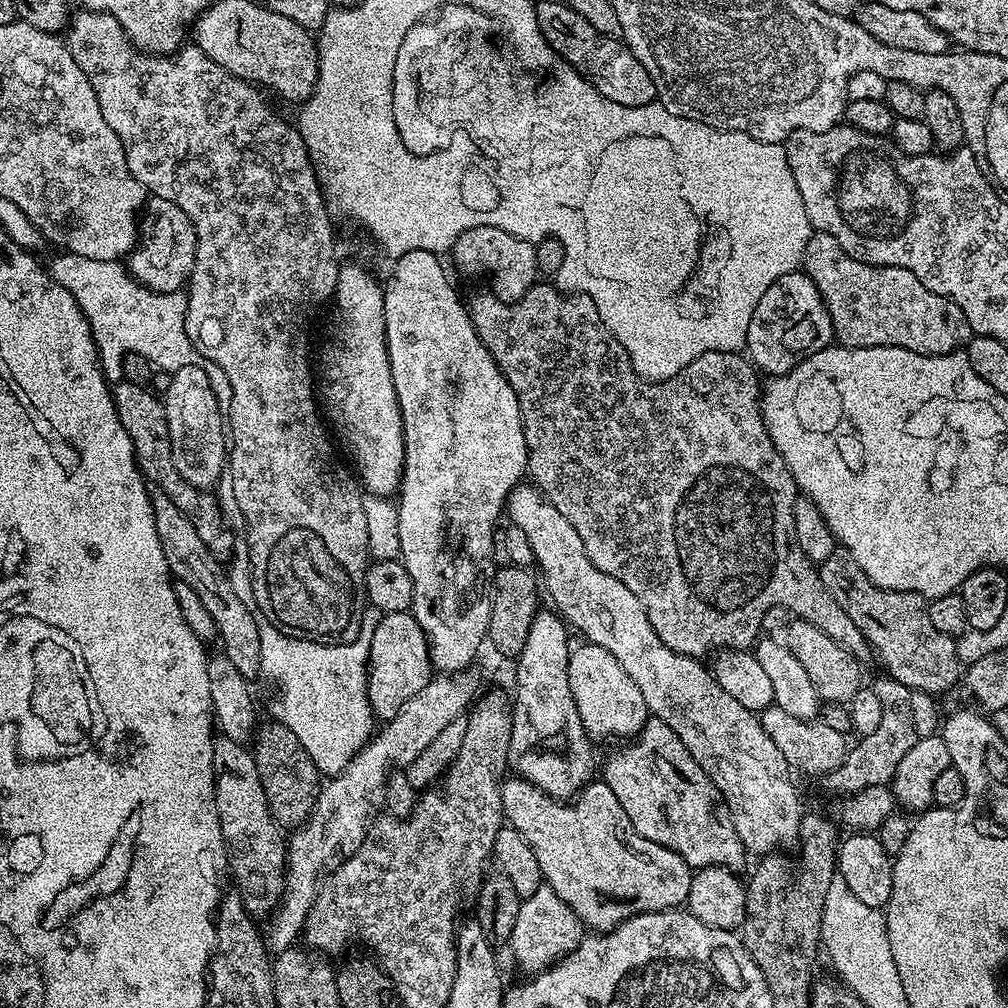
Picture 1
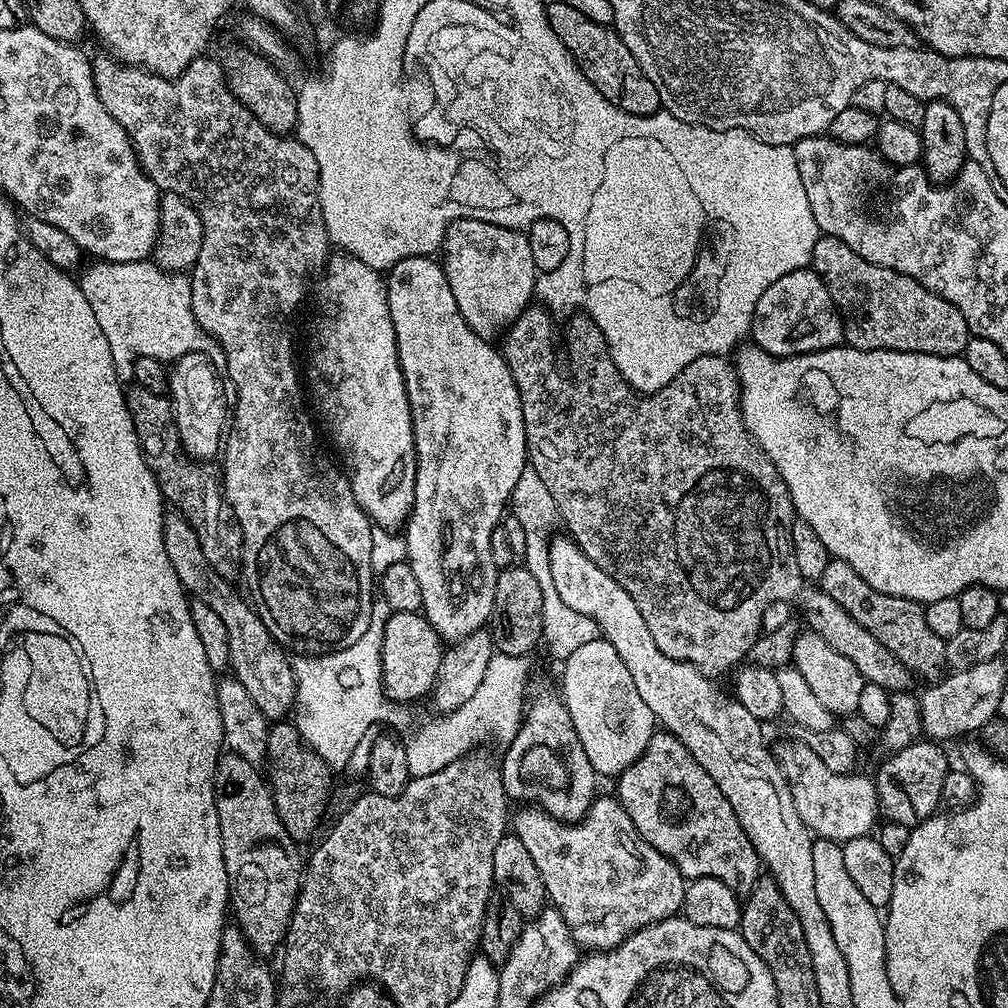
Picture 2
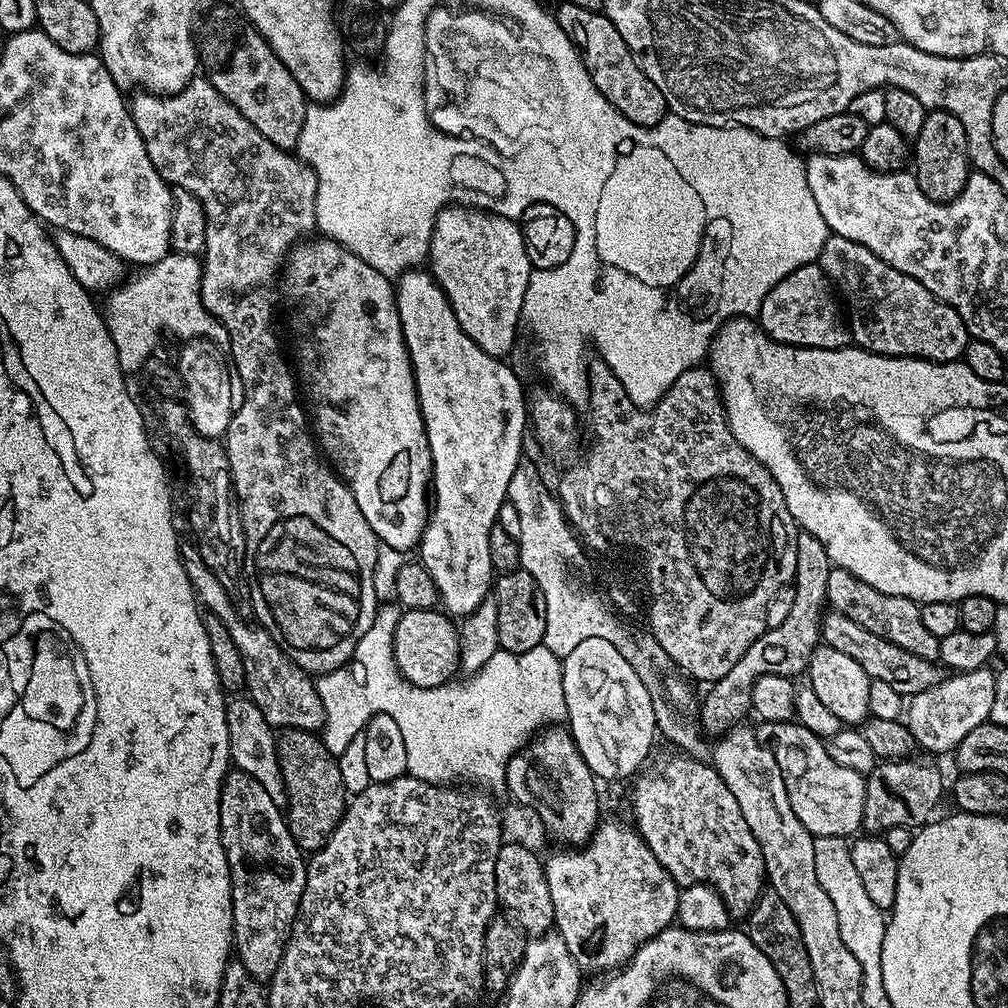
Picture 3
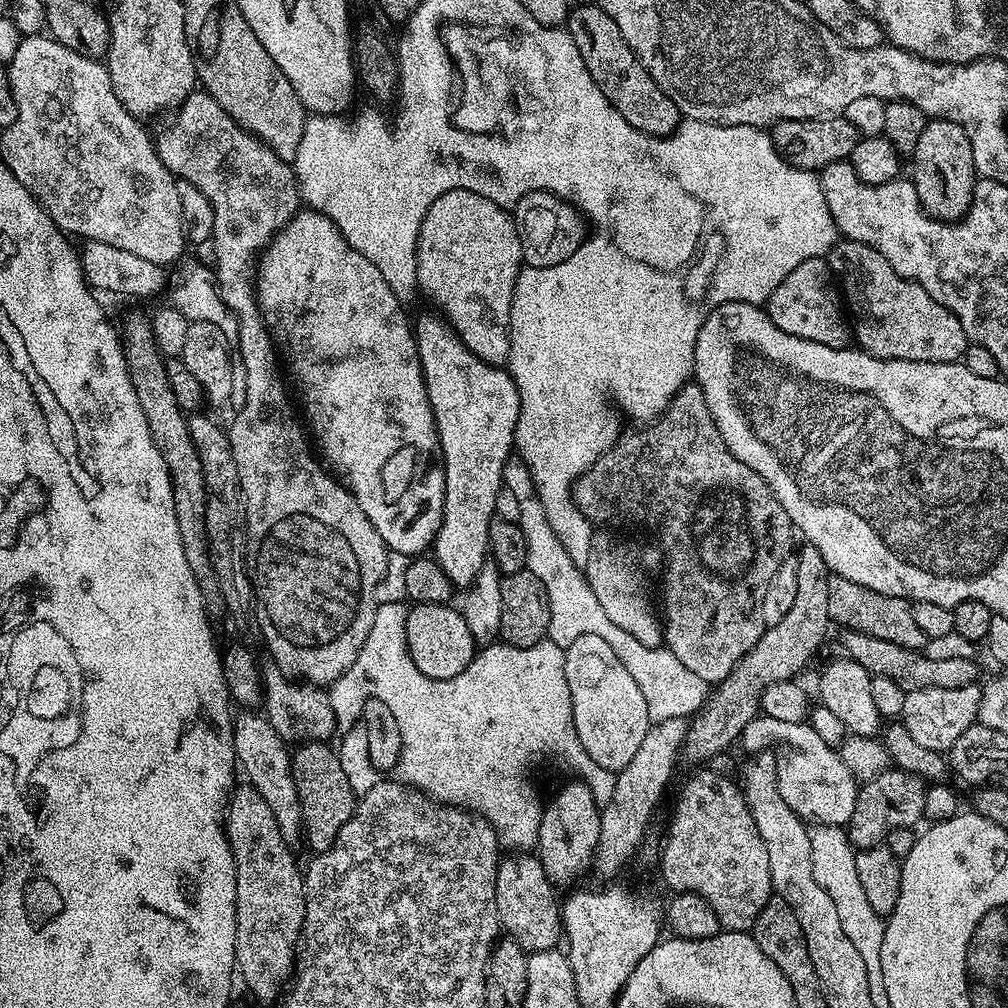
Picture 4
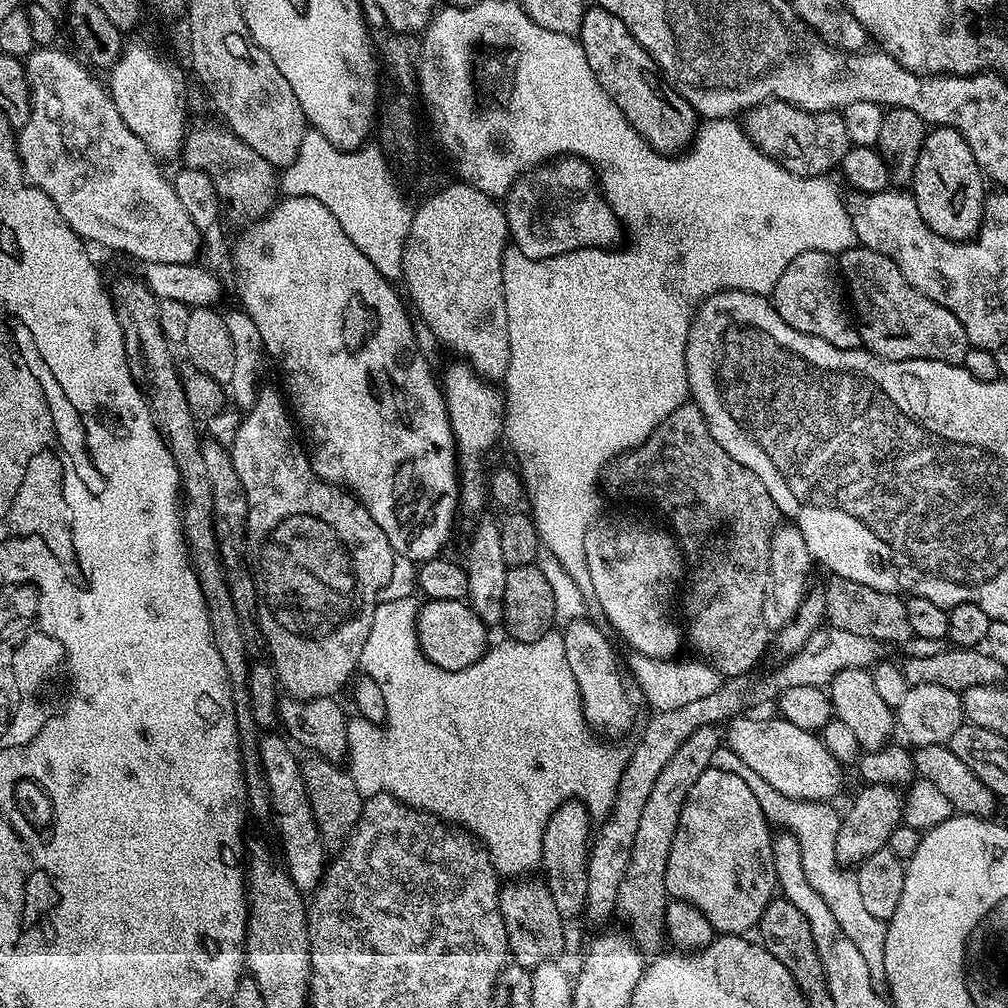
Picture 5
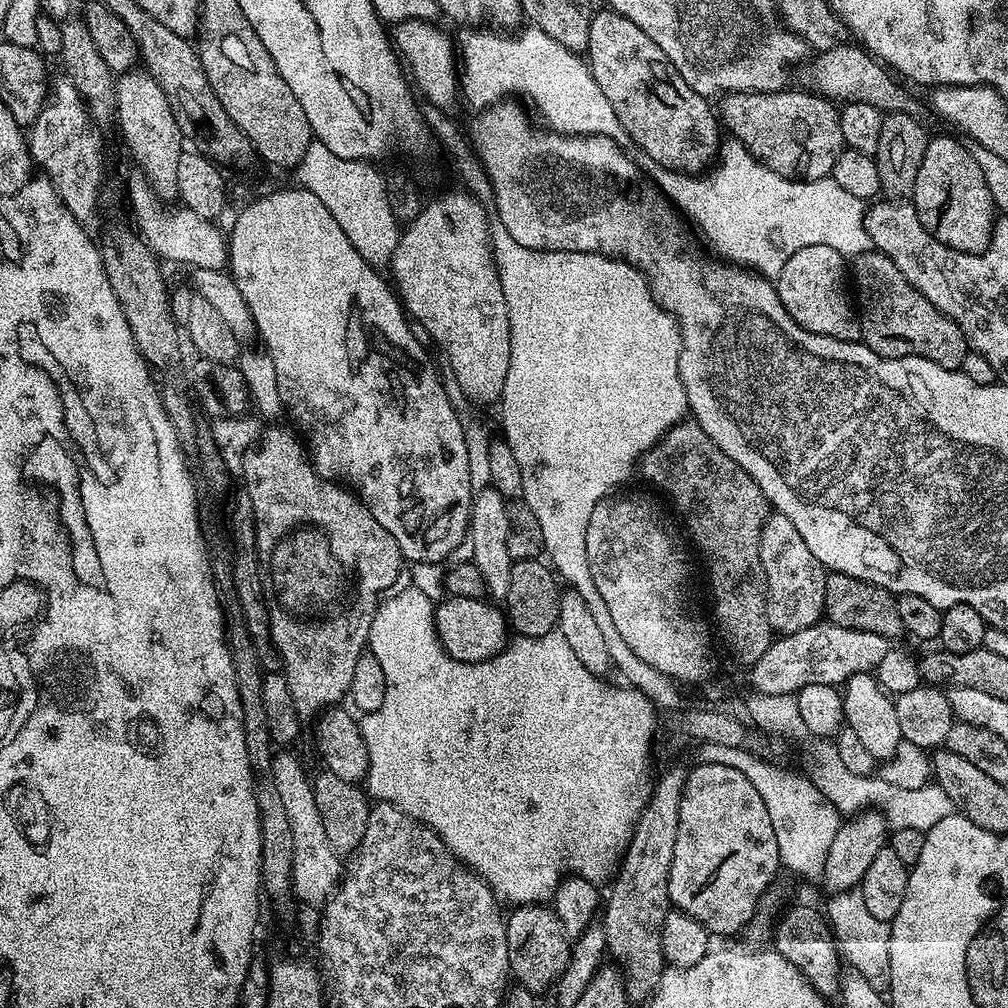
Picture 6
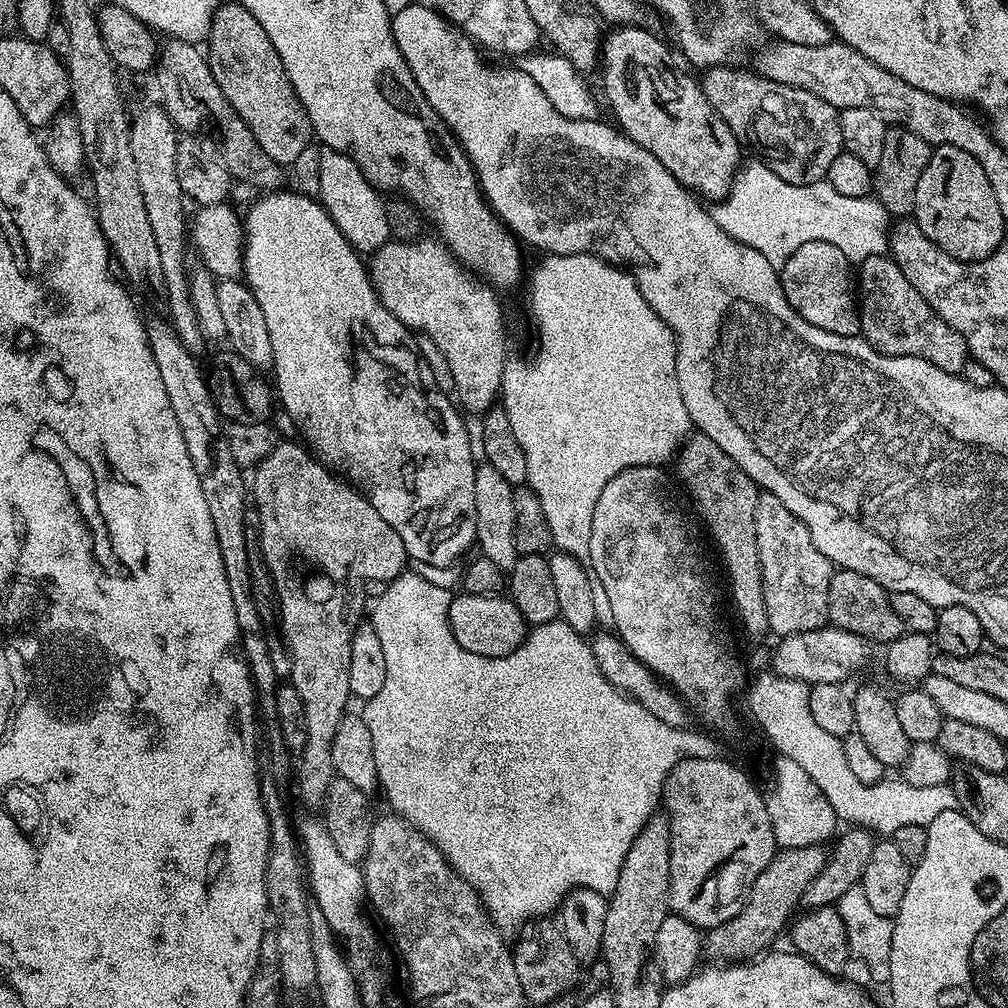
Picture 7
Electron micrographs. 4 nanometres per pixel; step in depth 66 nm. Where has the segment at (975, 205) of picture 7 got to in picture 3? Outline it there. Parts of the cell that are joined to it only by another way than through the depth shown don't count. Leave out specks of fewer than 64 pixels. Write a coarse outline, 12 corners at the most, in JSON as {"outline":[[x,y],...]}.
{"outline":[[929,111],[914,138],[922,194],[953,200],[966,186],[968,139],[949,112]]}

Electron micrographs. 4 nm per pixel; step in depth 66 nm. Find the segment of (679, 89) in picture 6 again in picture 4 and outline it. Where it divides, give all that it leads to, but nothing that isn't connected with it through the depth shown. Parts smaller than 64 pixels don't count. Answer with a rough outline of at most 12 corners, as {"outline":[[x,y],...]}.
{"outline":[[599,3],[566,31],[630,126],[667,136],[682,119]]}

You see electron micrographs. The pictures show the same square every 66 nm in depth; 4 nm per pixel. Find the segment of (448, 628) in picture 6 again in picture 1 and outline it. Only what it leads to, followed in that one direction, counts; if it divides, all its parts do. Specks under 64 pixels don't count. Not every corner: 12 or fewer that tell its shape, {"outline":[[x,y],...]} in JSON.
{"outline":[[411,611],[383,613],[370,638],[368,701],[394,718],[433,675]]}

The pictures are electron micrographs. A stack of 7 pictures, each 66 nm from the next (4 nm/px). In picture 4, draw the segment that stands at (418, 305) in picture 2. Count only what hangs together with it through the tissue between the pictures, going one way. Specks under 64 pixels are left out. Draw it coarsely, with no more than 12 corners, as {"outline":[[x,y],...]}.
{"outline":[[439,315],[414,352],[440,439],[434,559],[457,589],[489,559],[520,399]]}

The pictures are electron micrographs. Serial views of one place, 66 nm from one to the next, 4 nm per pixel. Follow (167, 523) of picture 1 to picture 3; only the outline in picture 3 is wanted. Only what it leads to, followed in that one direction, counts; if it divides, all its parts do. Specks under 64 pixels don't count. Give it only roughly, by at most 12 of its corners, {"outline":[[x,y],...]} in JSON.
{"outline":[[195,543],[180,550],[196,599],[230,630],[247,699],[273,730],[319,733],[316,683],[246,622]]}

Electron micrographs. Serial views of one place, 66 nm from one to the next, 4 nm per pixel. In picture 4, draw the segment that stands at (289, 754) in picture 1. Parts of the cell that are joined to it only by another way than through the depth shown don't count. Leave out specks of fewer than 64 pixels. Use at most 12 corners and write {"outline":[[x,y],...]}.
{"outline":[[331,743],[292,752],[302,840],[334,846],[358,795]]}

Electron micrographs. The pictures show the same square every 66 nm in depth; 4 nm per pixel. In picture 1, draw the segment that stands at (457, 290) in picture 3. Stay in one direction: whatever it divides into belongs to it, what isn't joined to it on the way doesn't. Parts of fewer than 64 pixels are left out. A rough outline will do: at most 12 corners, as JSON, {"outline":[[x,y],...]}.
{"outline":[[465,227],[450,256],[499,300],[538,280],[536,244]]}

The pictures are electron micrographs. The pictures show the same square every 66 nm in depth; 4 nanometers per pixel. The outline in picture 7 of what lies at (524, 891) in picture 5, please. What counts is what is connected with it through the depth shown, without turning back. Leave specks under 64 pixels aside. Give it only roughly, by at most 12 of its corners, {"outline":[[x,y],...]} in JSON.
{"outline":[[548,918],[519,929],[512,948],[525,1001],[571,993],[582,968]]}

